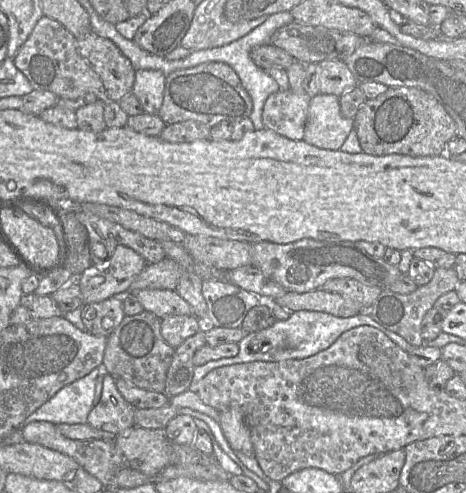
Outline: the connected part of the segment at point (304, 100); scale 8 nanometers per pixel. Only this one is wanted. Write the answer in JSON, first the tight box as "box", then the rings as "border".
{"box":[263,89,310,140],"border":[[[291,89],[271,94],[263,106],[265,128],[291,140],[302,140],[310,100],[307,92],[295,93]]]}

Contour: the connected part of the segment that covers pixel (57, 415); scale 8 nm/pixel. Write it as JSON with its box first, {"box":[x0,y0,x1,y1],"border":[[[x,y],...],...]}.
{"box":[24,363,104,424],"border":[[[103,363],[86,376],[64,386],[34,411],[24,424],[46,421],[53,424],[85,424],[93,408],[96,381],[104,371]]]}

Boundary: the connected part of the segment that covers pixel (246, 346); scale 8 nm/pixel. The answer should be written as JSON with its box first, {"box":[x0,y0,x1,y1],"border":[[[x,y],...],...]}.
{"box":[188,310,416,392],"border":[[[300,310],[291,313],[290,317],[286,320],[276,319],[272,326],[246,334],[238,342],[239,352],[236,356],[212,360],[201,366],[194,367],[192,381],[188,389],[192,392],[197,392],[198,383],[202,378],[210,371],[219,367],[254,361],[276,362],[289,359],[304,359],[313,356],[331,346],[343,332],[361,325],[368,325],[380,330],[409,354],[416,348],[397,333],[388,330],[383,325],[376,322],[366,313],[359,313],[351,317],[343,318],[333,316],[326,312]]]}

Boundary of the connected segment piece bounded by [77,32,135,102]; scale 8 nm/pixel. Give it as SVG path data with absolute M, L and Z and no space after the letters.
M90 32L78 38L77 50L99 75L108 100L119 102L132 92L135 69L113 41Z

